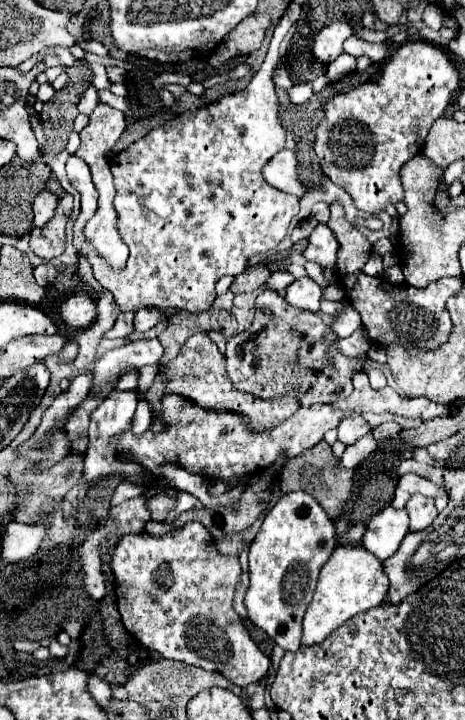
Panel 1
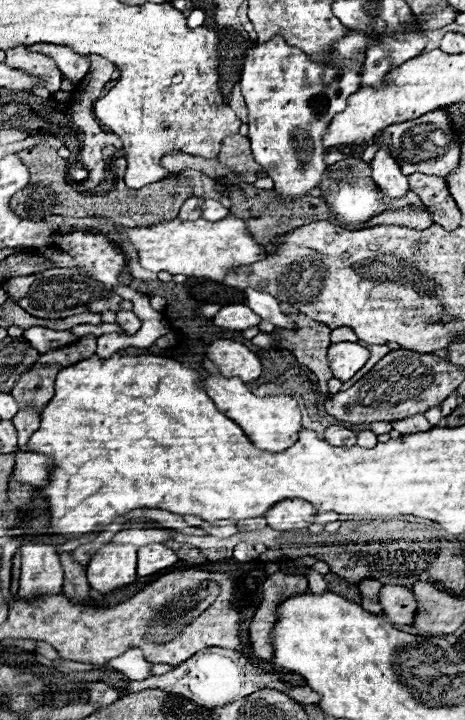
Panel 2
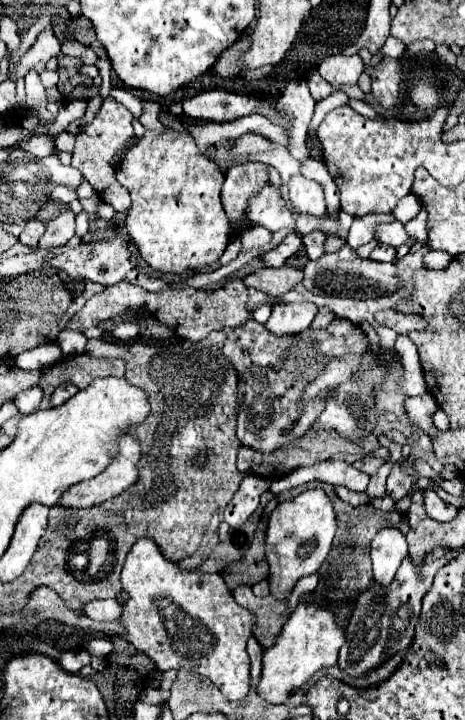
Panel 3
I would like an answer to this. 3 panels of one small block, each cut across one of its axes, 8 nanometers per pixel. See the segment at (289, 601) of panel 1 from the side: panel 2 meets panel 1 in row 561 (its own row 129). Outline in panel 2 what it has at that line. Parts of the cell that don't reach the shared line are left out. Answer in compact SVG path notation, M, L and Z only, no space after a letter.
M274 36L266 44L254 46L246 52L246 60L242 64L240 86L244 100L248 104L248 126L250 126L250 142L254 160L264 168L264 172L274 180L274 190L282 202L308 196L310 190L318 188L324 170L326 170L326 154L328 150L322 144L324 130L328 130L328 122L332 116L346 108L346 100L352 92L360 88L360 76L348 68L334 68L316 64L298 48L292 48L284 42L282 36Z

